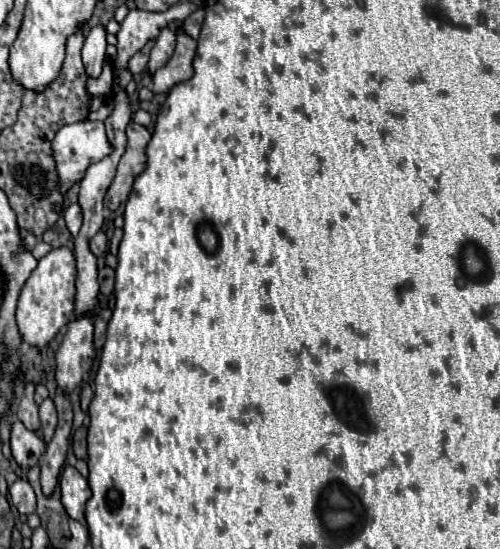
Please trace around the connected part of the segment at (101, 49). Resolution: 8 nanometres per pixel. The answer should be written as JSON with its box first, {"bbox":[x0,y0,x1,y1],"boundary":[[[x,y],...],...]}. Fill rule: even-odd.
{"bbox":[83,26,107,78],"boundary":[[[95,26],[89,30],[85,44],[83,44],[83,64],[85,64],[85,72],[89,78],[99,78],[103,64],[105,64],[105,48],[107,48],[107,40],[105,40],[105,28],[103,26]]]}

